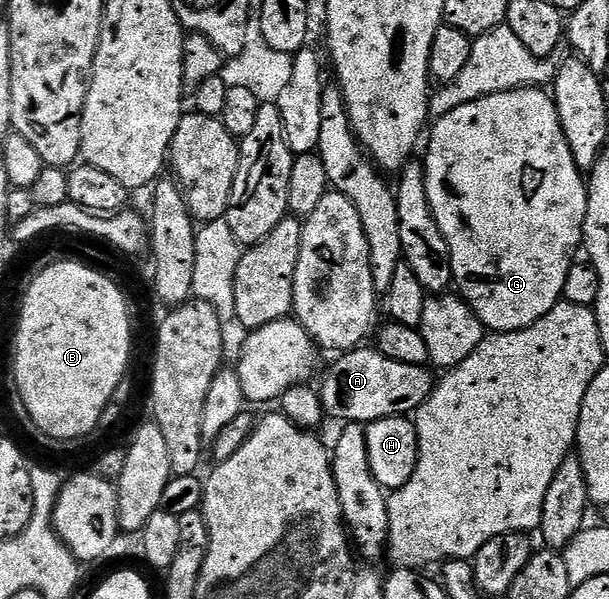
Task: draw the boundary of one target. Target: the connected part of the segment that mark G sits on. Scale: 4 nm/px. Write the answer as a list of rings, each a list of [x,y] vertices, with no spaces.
[[[525,86],[513,91],[497,92],[453,109],[446,116],[438,118],[432,127],[427,135],[429,148],[425,151],[425,159],[423,158],[427,201],[431,201],[431,213],[435,213],[435,221],[439,221],[439,229],[443,229],[443,237],[447,237],[447,245],[451,249],[451,269],[456,290],[490,332],[518,331],[535,325],[535,321],[543,318],[556,303],[562,302],[567,273],[583,247],[589,200],[586,176],[575,165],[575,157],[571,157],[571,145],[567,145],[567,137],[563,133],[563,125],[559,121],[552,94],[540,86]]]

